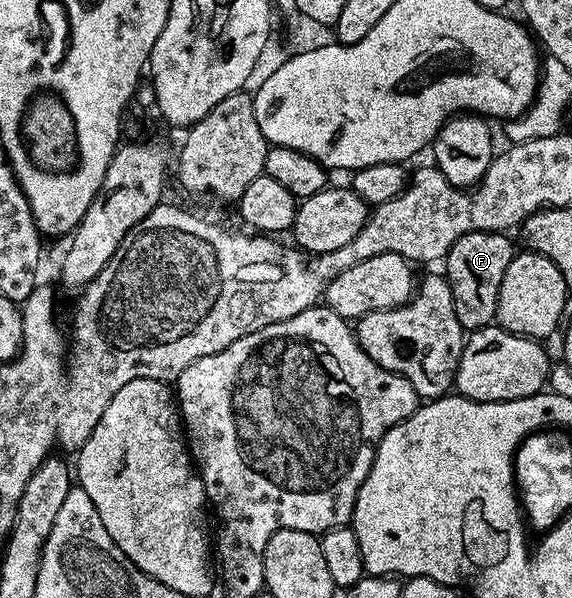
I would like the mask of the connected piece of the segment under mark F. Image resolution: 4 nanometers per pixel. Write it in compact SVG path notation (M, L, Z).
M470 232L453 242L445 257L445 275L453 294L453 306L457 310L457 322L468 333L478 332L495 320L497 298L501 294L501 282L509 262L517 255L517 247L510 235L501 232Z

